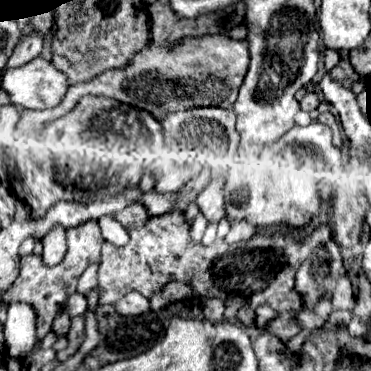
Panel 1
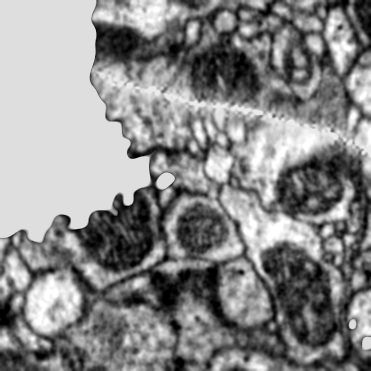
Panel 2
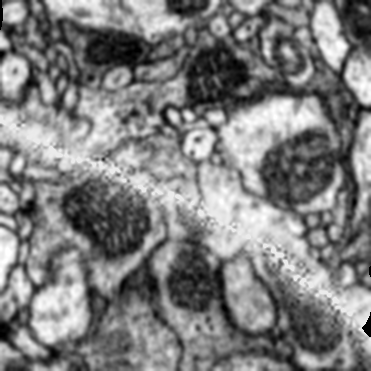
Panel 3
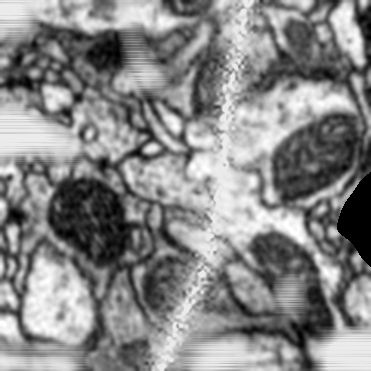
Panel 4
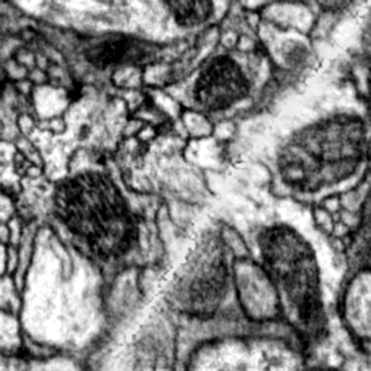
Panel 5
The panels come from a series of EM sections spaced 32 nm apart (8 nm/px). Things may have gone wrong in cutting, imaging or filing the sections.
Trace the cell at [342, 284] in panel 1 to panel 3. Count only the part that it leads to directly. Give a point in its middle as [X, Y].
[306, 39]

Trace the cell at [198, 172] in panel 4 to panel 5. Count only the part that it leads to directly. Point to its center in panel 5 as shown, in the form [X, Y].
[207, 154]

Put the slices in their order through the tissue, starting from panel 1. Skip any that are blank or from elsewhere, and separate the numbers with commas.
1, 2, 3, 4, 5

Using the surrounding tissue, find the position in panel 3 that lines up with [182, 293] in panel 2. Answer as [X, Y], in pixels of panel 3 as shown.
[182, 296]

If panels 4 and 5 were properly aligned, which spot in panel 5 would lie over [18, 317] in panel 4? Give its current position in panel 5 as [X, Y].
[17, 320]

